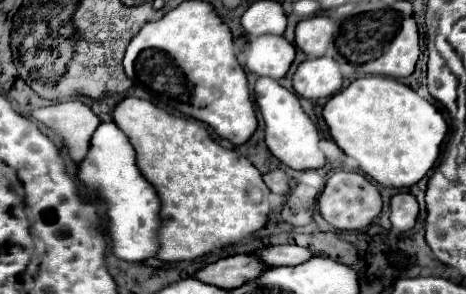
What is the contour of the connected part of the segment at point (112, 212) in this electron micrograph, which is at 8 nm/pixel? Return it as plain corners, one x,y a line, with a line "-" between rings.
102,123
92,137
92,149
82,161
78,179
90,187
102,203
106,203
106,229
112,237
112,251
118,259
130,263
144,263
156,257
160,243
160,199
156,189
142,177
136,165
136,151
132,149
130,139
120,133
120,127
114,123

